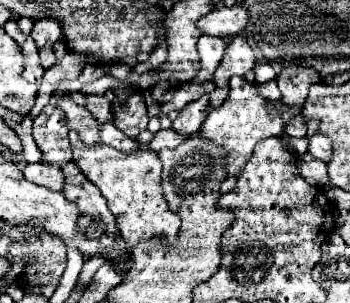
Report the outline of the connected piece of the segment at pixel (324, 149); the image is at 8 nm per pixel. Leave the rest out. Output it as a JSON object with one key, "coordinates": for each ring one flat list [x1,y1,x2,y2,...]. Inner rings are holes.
{"coordinates":[[315,133,309,141,309,153,315,157,315,159,321,159,321,161,329,161,331,159,331,153,333,153,333,143,331,139,327,139,325,135,321,133]]}

